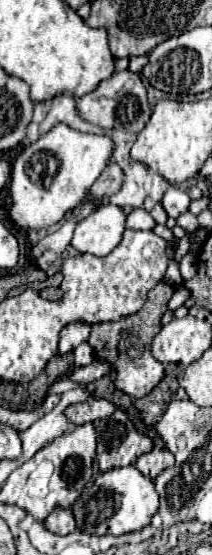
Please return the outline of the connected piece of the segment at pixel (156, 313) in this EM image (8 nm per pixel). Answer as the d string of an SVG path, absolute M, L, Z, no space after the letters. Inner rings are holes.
M161 282L153 290L149 290L147 302L143 308L131 316L125 316L117 322L99 322L91 326L91 336L89 336L89 346L95 350L95 358L107 362L115 372L115 386L129 394L131 398L143 398L149 394L163 378L163 364L157 362L151 356L149 344L153 336L161 330L161 316L167 310L167 302L173 296L173 286Z

